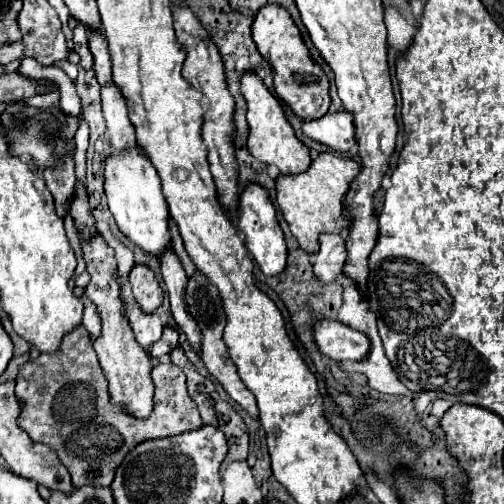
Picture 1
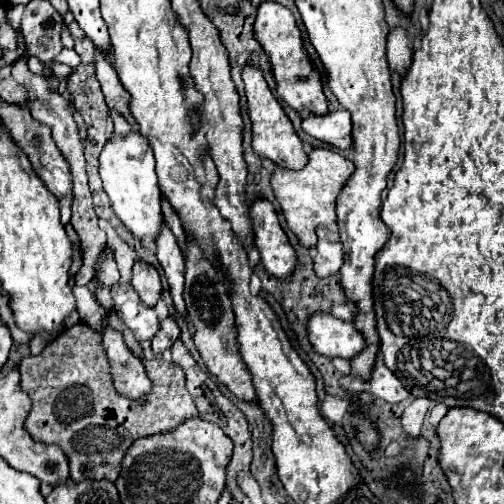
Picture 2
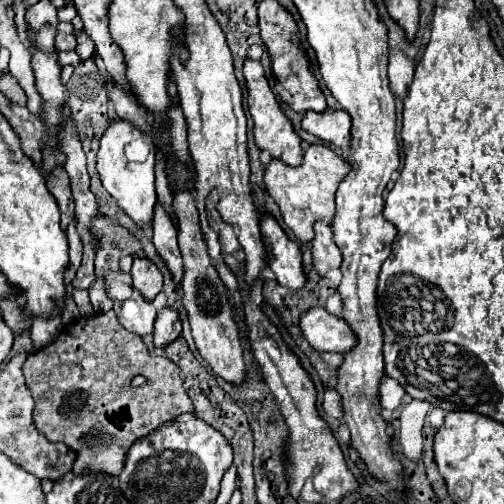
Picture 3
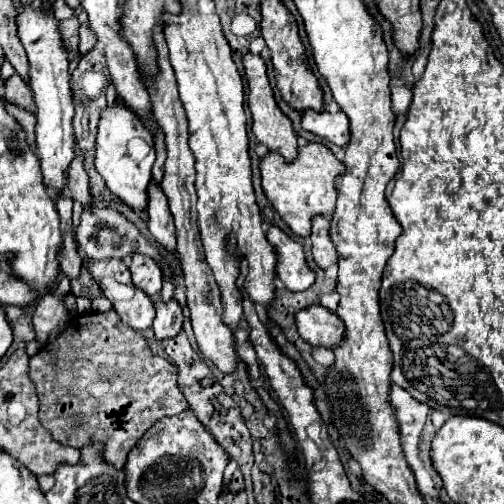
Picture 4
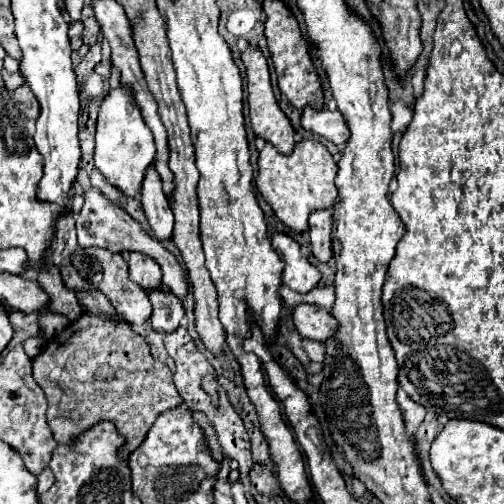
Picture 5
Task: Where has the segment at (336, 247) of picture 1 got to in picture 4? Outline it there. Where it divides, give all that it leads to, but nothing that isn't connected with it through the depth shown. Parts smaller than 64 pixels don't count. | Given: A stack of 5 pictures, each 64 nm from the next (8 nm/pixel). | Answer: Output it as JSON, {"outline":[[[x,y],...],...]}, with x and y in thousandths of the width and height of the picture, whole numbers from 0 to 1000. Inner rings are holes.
{"outline":[[[627,429],[619,437],[619,508],[623,508],[623,520],[647,536],[651,528],[667,524],[671,520],[671,500],[655,476],[655,440],[651,433],[643,429]]]}

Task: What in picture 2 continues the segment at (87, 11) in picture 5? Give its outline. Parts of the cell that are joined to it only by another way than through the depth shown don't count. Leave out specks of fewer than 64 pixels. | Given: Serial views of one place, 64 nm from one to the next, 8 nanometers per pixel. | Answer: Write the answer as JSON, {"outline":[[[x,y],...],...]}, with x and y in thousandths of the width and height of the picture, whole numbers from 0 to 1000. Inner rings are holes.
{"outline":[[[143,44],[135,52],[143,75],[147,75],[147,99],[159,107],[163,123],[175,127],[175,123],[187,123],[187,107],[190,107],[190,91],[183,87],[183,79],[175,79],[175,71],[167,71],[167,60],[155,56],[151,44]]]}

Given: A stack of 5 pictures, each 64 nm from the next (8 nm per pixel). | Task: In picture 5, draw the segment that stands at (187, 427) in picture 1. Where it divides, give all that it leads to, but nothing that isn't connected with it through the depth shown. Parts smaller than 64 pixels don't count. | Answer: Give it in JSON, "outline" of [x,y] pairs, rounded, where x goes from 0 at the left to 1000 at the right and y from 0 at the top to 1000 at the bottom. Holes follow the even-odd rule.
{"outline":[[[163,623],[151,635],[151,651],[139,647],[99,675],[87,698],[63,714],[63,742],[95,794],[91,833],[111,877],[147,881],[163,857],[202,833],[218,833],[246,869],[246,881],[234,897],[238,909],[250,909],[278,885],[290,857],[321,817],[345,813],[365,798],[349,778],[341,734],[325,718],[302,710],[294,679],[266,659],[254,639],[226,639],[206,623]]]}

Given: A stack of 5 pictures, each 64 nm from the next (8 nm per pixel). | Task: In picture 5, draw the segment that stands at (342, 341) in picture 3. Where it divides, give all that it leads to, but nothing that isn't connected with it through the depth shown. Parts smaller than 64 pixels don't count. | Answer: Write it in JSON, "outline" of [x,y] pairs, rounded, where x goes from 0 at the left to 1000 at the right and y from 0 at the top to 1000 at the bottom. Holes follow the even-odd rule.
{"outline":[[[591,603],[579,619],[579,631],[595,667],[627,679],[647,679],[671,655],[671,635],[627,603]]]}

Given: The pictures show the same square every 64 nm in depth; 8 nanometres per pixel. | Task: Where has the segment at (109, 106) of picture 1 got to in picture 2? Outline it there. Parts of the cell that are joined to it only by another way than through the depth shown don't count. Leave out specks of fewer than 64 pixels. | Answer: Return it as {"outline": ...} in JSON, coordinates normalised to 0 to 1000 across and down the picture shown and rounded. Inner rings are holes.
{"outline":[[[214,218],[218,222],[218,230],[222,230],[222,242],[226,242],[226,266],[234,266],[234,270],[250,270],[250,266],[258,266],[262,262],[262,250],[254,246],[254,238],[234,222],[234,218]]]}

